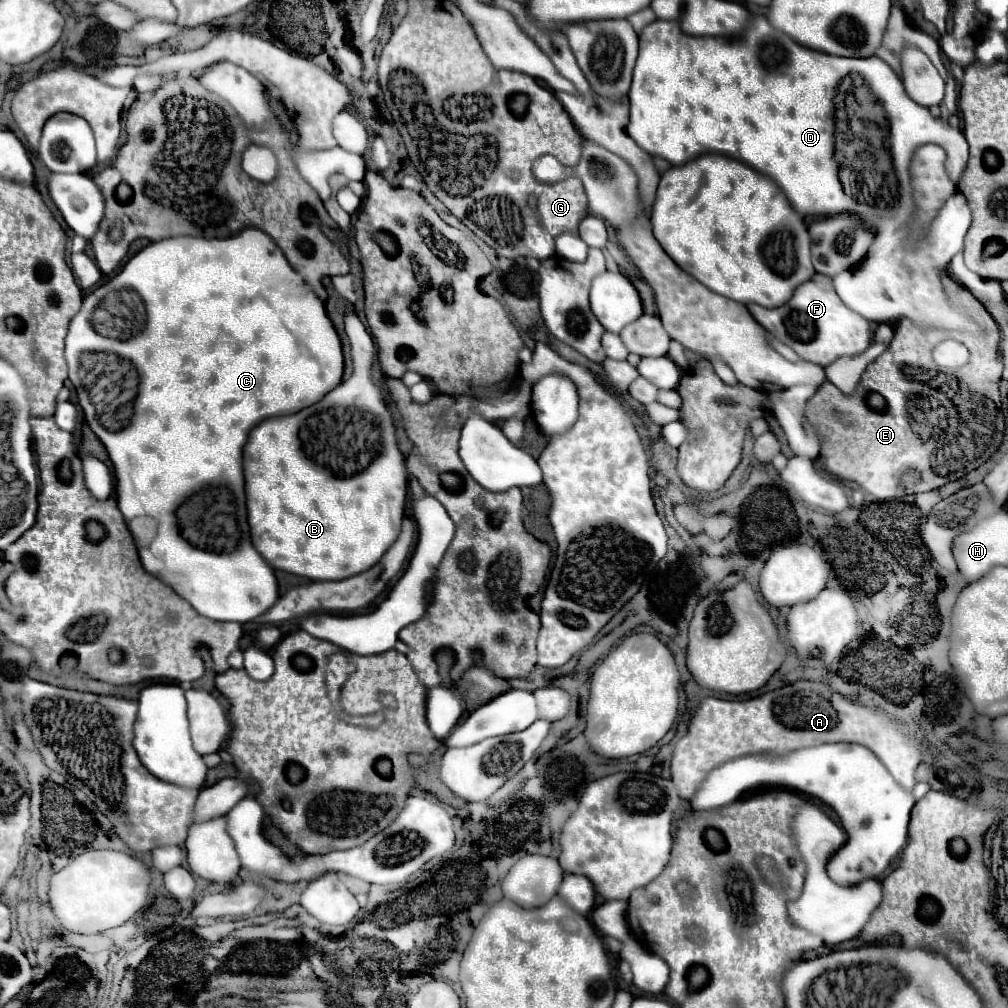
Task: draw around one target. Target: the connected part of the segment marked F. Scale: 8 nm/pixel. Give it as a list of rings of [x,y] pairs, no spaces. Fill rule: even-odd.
[[[819,273],[813,275],[811,281],[799,285],[795,295],[785,305],[765,309],[751,303],[747,309],[767,331],[771,331],[771,335],[775,335],[775,339],[789,345],[797,355],[801,355],[801,359],[821,367],[827,367],[837,357],[853,357],[863,353],[873,337],[871,325],[839,301],[831,285],[831,277]]]

